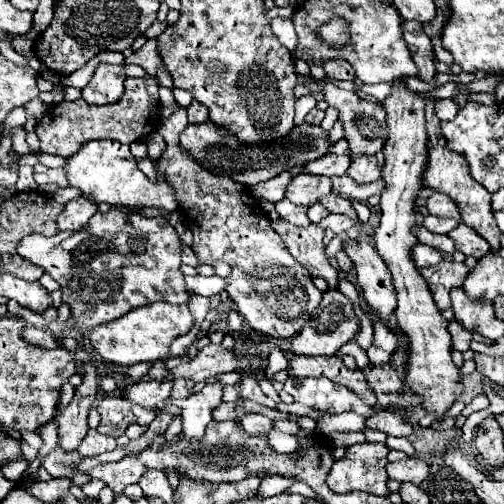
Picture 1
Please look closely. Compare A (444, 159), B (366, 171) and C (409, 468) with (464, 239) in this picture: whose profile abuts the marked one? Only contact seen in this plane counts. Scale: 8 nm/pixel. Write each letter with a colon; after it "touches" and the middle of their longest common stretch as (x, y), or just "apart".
A: touches (478, 234)
B: apart
C: apart

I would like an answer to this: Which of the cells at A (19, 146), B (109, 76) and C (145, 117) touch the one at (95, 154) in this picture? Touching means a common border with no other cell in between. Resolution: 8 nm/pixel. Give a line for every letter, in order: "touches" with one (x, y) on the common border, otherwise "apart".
A: apart
B: apart
C: touches (98, 139)

